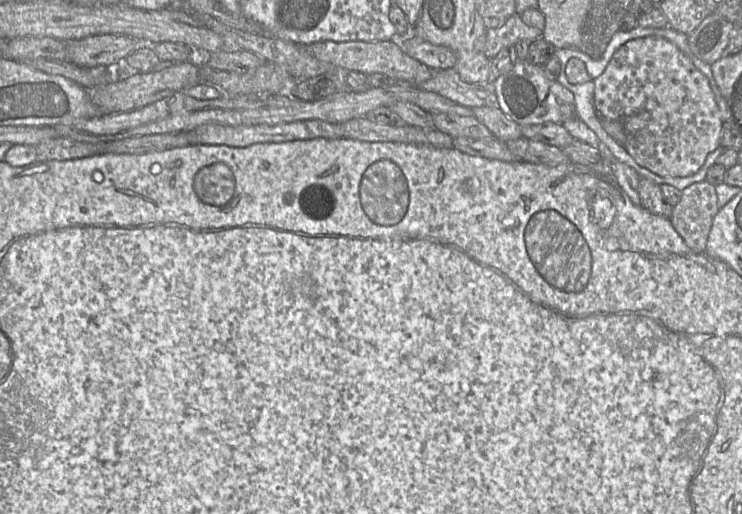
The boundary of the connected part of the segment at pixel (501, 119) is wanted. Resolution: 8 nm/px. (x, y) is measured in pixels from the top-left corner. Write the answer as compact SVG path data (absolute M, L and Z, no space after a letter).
M474 107L472 111L473 116L501 141L513 140L524 136L519 124L508 118L499 107Z

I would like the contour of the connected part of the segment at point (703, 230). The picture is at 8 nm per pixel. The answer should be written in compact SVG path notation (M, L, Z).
M704 180L681 192L681 200L670 217L672 226L690 249L706 253L712 222L719 211L715 187Z

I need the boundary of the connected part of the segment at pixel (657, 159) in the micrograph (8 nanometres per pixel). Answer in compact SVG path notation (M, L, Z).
M646 36L630 40L623 44L612 56L604 72L594 80L594 107L600 118L619 121L623 124L627 140L625 149L642 167L662 177L687 177L697 173L704 164L707 155L720 146L723 122L720 111L710 88L709 81L677 46L661 37Z

